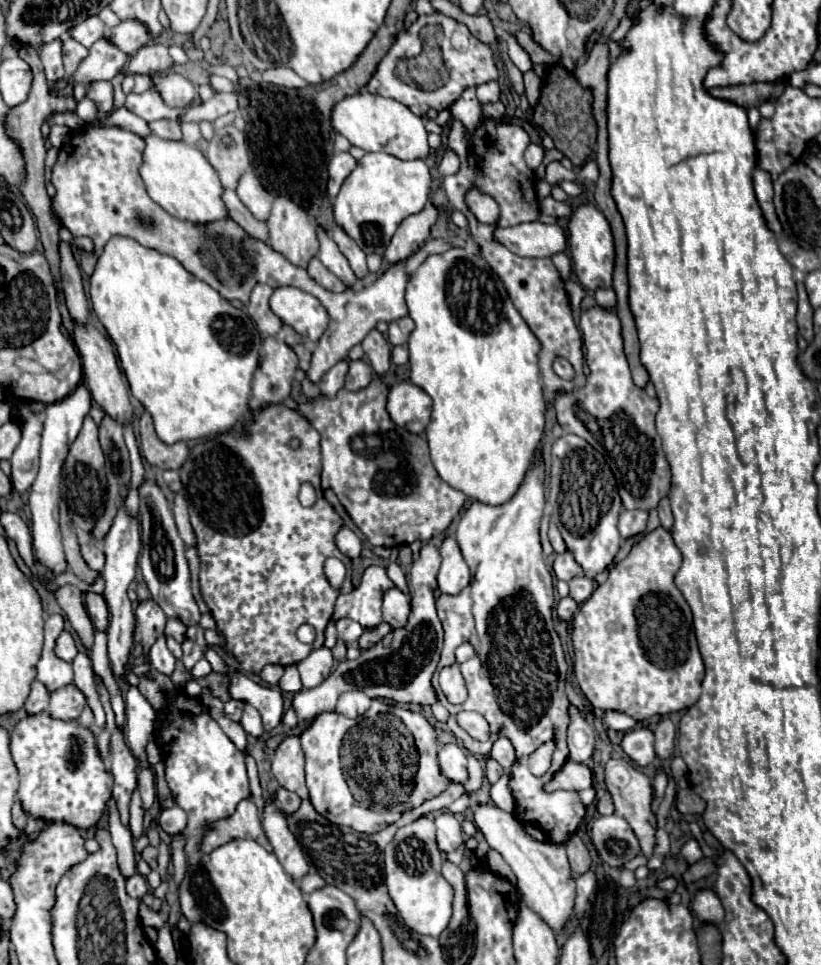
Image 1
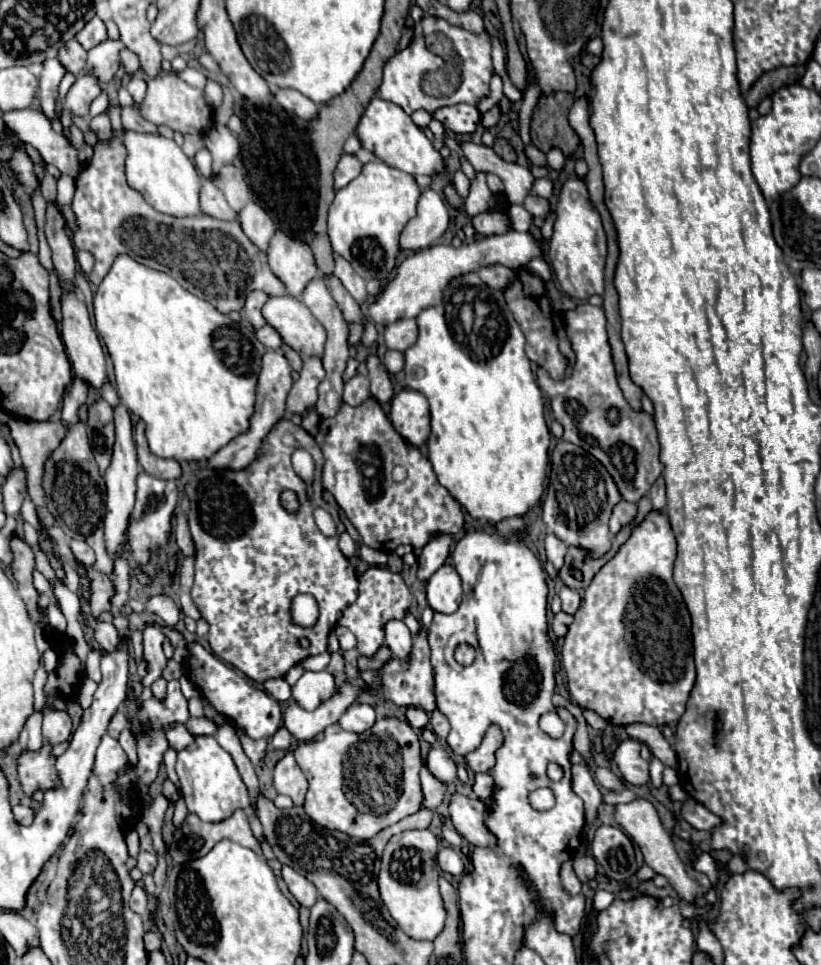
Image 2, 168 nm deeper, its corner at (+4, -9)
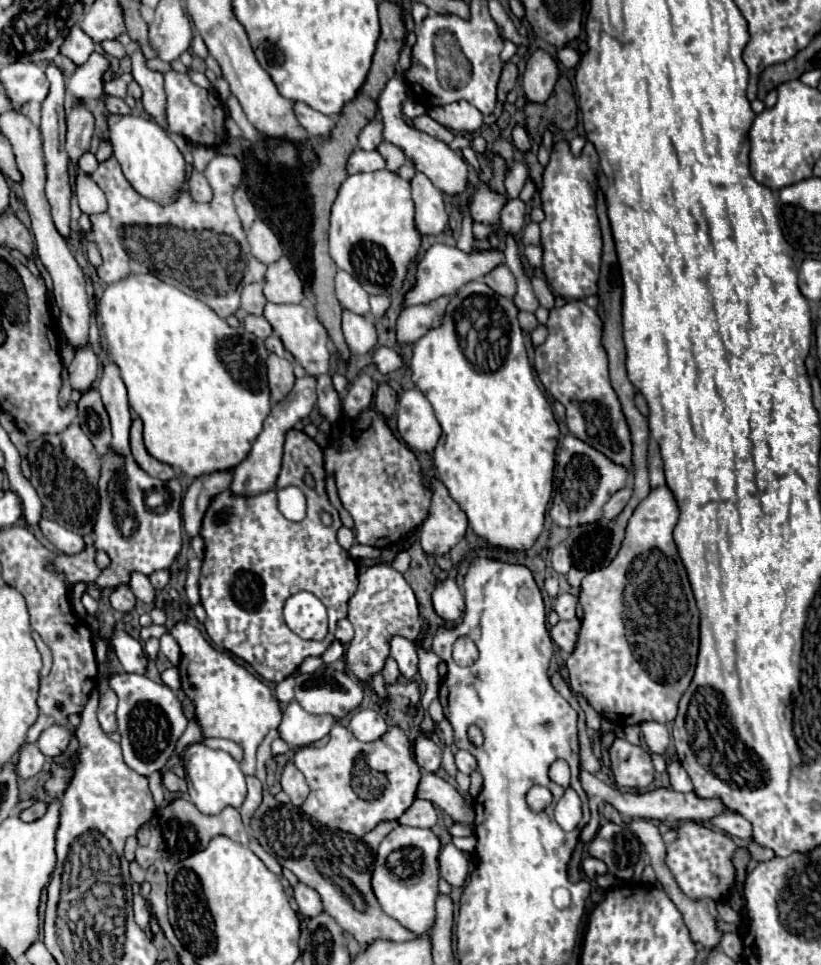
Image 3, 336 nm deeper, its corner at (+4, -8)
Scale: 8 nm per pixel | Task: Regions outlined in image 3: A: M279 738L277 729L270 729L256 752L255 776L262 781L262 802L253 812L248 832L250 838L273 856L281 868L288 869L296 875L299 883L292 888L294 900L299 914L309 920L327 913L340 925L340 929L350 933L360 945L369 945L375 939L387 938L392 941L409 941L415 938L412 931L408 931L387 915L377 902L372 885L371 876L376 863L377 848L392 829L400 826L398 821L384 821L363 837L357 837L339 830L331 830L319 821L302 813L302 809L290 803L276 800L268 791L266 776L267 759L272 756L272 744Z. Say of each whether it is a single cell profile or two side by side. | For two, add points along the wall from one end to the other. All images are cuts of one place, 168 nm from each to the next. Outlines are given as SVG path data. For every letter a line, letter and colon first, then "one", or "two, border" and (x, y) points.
A: two, border (299, 882), (310, 886), (318, 894), (324, 912)

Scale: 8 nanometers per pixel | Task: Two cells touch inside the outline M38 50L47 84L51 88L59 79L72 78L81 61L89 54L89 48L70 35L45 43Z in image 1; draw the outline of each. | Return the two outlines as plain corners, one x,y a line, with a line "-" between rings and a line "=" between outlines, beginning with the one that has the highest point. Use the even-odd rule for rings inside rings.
65,35
62,38
62,60
64,63
64,70
67,77
71,77
79,68
81,61
89,54
89,48
84,47
73,39
73,36
=
62,38
45,43
38,50
47,84
53,88
59,79
67,78
62,60

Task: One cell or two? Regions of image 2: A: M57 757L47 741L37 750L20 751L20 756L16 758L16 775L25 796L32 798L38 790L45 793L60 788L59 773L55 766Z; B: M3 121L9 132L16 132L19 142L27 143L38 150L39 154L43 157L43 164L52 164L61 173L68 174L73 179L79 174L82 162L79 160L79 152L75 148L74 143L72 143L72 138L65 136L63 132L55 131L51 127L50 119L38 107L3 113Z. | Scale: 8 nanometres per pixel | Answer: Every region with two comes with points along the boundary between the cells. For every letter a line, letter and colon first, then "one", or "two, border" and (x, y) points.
A: one
B: one

